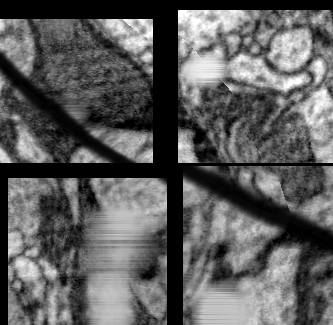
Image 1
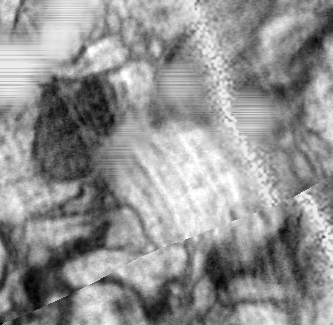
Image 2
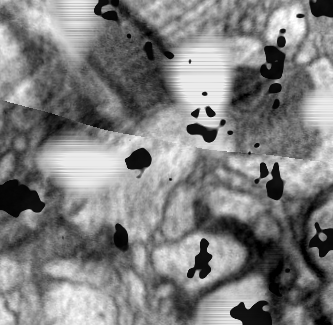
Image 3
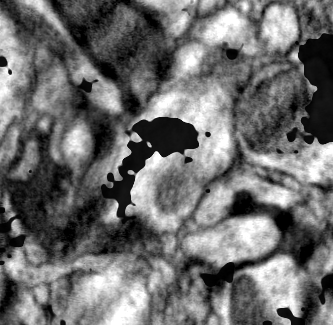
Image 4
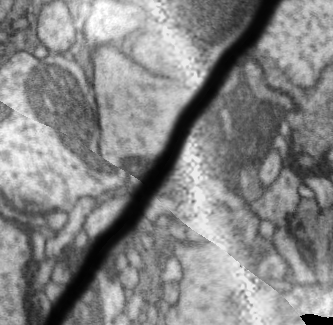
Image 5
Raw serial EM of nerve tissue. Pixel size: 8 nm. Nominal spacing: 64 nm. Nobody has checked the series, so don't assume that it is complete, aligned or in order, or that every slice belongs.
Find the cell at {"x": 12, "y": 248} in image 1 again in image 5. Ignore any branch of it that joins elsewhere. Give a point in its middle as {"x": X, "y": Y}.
{"x": 325, "y": 188}

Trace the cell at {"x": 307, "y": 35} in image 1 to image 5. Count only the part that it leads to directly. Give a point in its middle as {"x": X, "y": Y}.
{"x": 56, "y": 30}

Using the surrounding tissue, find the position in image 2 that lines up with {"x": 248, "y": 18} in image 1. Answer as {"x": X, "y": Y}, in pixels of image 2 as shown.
{"x": 103, "y": 6}

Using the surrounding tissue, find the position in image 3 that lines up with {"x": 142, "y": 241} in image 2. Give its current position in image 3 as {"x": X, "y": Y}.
{"x": 164, "y": 227}

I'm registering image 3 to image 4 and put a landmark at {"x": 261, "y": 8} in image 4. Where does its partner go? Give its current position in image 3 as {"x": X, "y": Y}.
{"x": 265, "y": 19}

